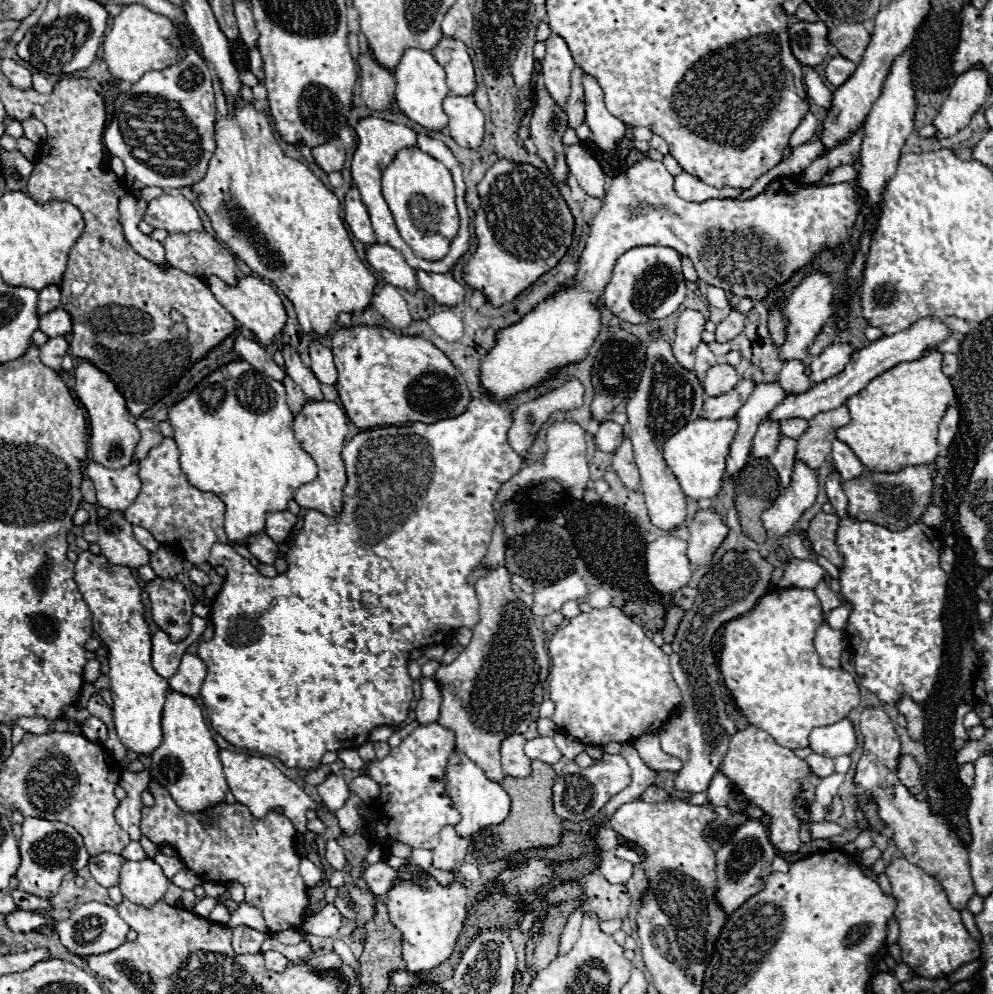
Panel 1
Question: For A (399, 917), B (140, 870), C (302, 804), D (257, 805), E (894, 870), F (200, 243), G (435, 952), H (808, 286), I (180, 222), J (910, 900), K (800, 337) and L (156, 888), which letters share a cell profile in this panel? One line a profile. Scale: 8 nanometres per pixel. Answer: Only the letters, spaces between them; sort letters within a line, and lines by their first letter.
A G
B L
C D
E J
F
H K
I

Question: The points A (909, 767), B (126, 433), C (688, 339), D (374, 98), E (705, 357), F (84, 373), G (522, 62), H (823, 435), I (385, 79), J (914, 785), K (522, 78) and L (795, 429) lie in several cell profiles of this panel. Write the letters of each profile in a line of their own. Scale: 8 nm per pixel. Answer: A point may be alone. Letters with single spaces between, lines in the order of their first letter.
A J
B F
C
D I
E
G K
H
L

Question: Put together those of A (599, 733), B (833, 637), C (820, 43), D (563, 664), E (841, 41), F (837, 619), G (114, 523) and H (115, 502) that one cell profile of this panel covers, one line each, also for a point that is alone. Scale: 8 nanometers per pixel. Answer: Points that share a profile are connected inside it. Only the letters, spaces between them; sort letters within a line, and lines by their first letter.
A D
B
C
E
F
G
H

